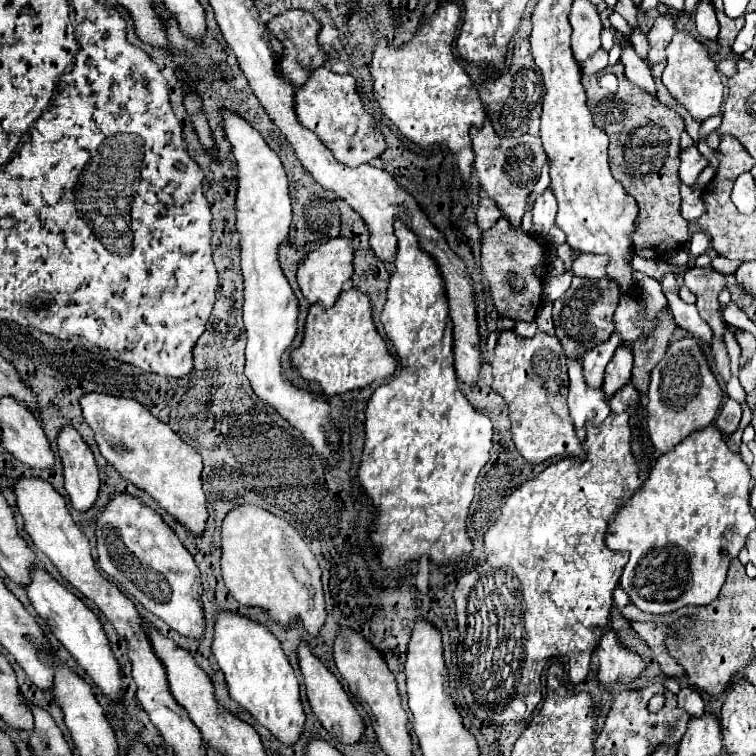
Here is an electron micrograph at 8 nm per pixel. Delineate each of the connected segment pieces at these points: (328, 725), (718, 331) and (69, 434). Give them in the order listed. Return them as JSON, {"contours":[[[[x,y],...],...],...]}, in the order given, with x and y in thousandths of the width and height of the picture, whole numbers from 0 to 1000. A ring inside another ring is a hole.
{"contours":[[[[397,847],[394,852],[394,876],[397,876],[397,886],[399,886],[399,894],[402,894],[402,902],[405,902],[405,918],[407,918],[407,929],[418,944],[418,950],[426,955],[426,960],[444,976],[450,976],[455,984],[468,984],[474,981],[479,966],[481,966],[481,958],[479,958],[479,950],[476,944],[471,942],[468,931],[463,929],[460,918],[455,915],[450,899],[423,876],[423,870],[418,870],[418,865],[413,862],[413,857]]],[[[910,354],[905,360],[905,378],[921,392],[926,418],[939,429],[944,447],[958,447],[958,429],[950,415],[950,389],[960,381],[960,365],[942,354]]],[[[95,561],[79,566],[74,585],[85,619],[85,646],[95,661],[95,669],[101,675],[116,675],[124,667],[132,646],[130,616],[122,595]]]]}

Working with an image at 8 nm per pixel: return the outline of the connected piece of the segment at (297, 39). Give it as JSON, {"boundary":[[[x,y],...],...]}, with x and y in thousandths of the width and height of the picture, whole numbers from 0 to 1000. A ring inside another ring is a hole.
{"boundary":[[[378,13],[368,21],[362,21],[360,26],[354,26],[352,37],[357,40],[357,45],[362,50],[368,50],[373,56],[373,74],[368,79],[368,93],[370,93],[373,103],[381,106],[384,111],[389,111],[389,114],[402,111],[402,103],[407,103],[407,95],[418,93],[429,85],[431,71],[426,69],[426,63],[418,53],[423,32],[413,21],[413,16],[407,16],[407,13]]]}

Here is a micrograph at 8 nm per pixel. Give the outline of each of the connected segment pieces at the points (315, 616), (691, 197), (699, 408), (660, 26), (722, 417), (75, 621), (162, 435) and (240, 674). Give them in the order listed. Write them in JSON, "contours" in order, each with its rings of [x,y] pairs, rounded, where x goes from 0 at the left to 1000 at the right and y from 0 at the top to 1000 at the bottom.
{"contours":[[[[336,667],[304,675],[294,690],[291,712],[294,762],[304,786],[317,799],[349,804],[370,825],[397,820],[418,841],[431,820],[429,783],[423,749],[402,712],[376,685]]],[[[901,241],[899,257],[902,263],[902,286],[910,292],[923,290],[933,280],[934,276],[931,269],[929,267],[929,255],[918,254],[911,246]]],[[[902,447],[889,452],[881,463],[878,476],[862,489],[860,519],[857,519],[857,550],[854,571],[868,598],[881,601],[889,595],[905,577],[913,577],[921,569],[929,569],[942,561],[947,545],[955,534],[955,516],[937,487],[937,479],[929,468],[929,460],[921,447]]],[[[870,21],[865,34],[860,37],[857,42],[857,58],[860,58],[860,66],[857,66],[857,74],[854,79],[862,85],[870,85],[870,82],[878,82],[881,79],[881,61],[886,56],[886,50],[892,48],[892,26],[884,24],[884,21]]],[[[963,526],[960,534],[955,537],[952,548],[950,548],[950,556],[947,556],[947,566],[955,571],[955,574],[968,574],[976,561],[979,561],[979,553],[981,553],[981,537],[976,529],[968,529]]],[[[45,749],[40,757],[42,757],[40,770],[32,775],[32,780],[34,780],[42,802],[48,804],[50,815],[66,828],[71,841],[101,870],[101,876],[114,886],[114,892],[130,905],[130,910],[138,915],[138,921],[143,921],[148,926],[159,926],[161,923],[159,881],[146,860],[146,852],[143,852],[143,844],[135,833],[132,820],[124,815],[124,810],[103,788],[98,788],[66,757],[61,757],[53,749]]],[[[111,521],[106,526],[108,550],[127,574],[132,601],[148,614],[169,638],[190,646],[209,667],[233,688],[238,688],[251,704],[265,706],[272,696],[272,656],[265,638],[267,606],[235,574],[206,550],[201,550],[177,526],[146,524],[146,521]]],[[[291,807],[283,815],[280,865],[299,894],[307,926],[323,934],[370,981],[389,984],[402,960],[402,939],[397,934],[392,892],[365,841],[336,817],[307,807]]]]}

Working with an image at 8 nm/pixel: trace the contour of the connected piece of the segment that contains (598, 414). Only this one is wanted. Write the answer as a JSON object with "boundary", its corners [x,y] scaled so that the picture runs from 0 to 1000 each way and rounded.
{"boundary":[[[751,479],[751,497],[754,497],[754,519],[751,519],[751,540],[754,556],[759,569],[770,569],[780,558],[799,558],[807,548],[807,537],[799,532],[796,516],[778,513],[772,508],[767,479]]]}

